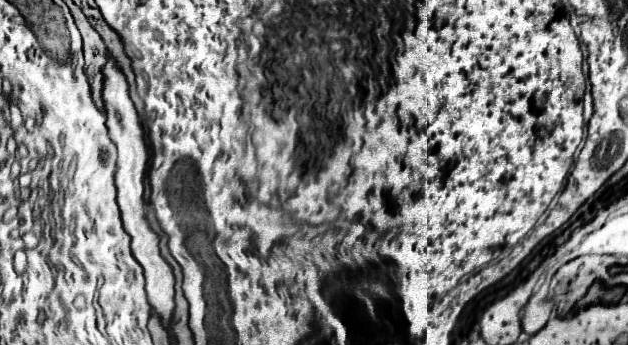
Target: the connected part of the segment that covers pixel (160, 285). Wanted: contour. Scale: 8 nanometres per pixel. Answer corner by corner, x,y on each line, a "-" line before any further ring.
107,53
105,55
105,65
103,65
103,101
105,101
105,113
107,113
107,129
109,129
109,139
117,147
117,169
115,169
115,185
117,185
117,203
121,209
121,219
125,225
125,231
131,235
131,251
133,257
141,263
147,279
147,297
151,307
161,315
161,319
167,323
173,313
173,271
169,263
161,257
159,253
159,235
149,227
145,219
145,209
143,209
143,179
147,171
147,145
143,137
143,127
139,123
139,115
135,111
135,105
129,97
129,85
125,79
125,73
121,71
117,59

